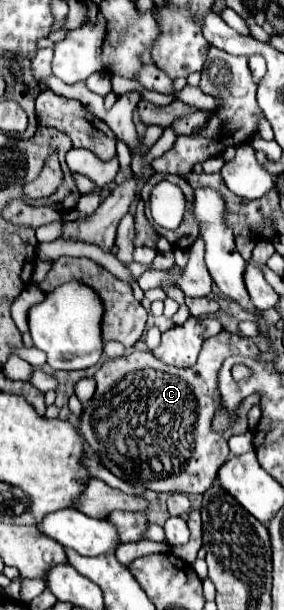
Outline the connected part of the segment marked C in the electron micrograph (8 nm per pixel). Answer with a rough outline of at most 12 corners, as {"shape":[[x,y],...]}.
{"shape":[[208,338],[192,368],[106,360],[78,432],[114,476],[204,494],[248,430],[252,394],[210,430],[216,376],[250,338]]}

